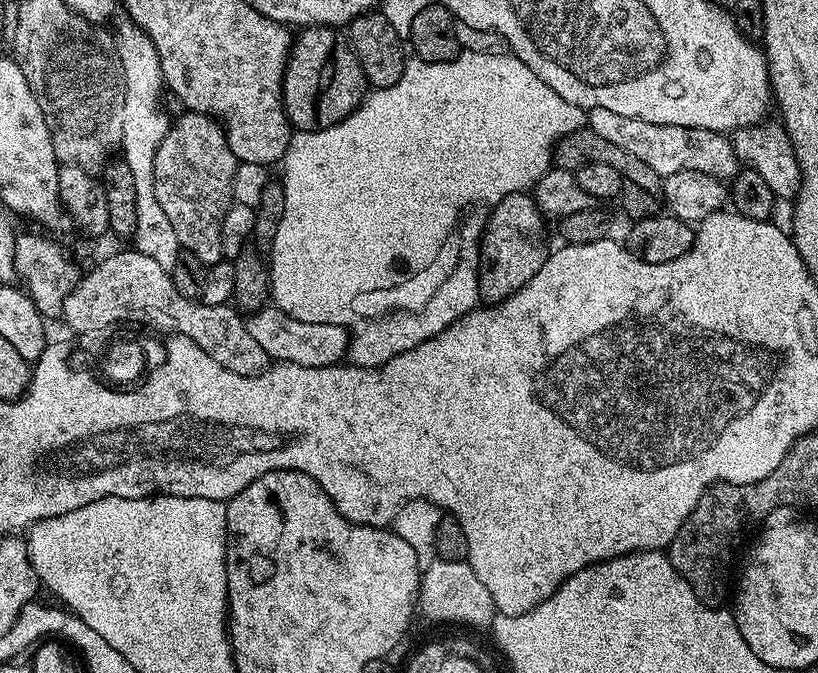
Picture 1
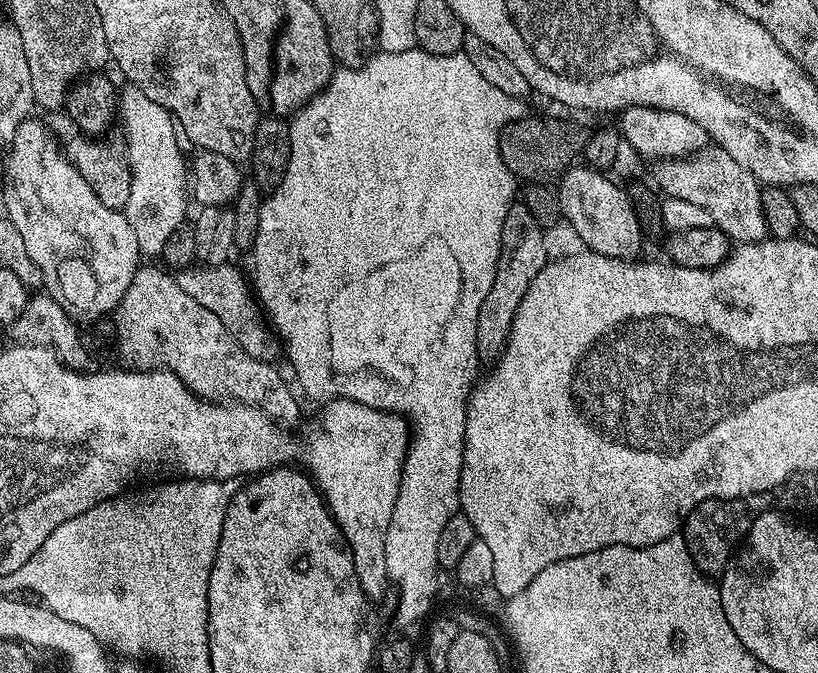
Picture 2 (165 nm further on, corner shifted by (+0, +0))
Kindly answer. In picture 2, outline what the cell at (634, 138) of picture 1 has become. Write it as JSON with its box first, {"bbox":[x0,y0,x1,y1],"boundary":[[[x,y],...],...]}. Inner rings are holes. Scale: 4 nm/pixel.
{"bbox":[655,146,769,244],"boundary":[[[709,146],[694,156],[657,163],[655,168],[655,183],[665,197],[677,196],[705,208],[712,215],[715,227],[724,231],[729,241],[753,244],[769,235],[760,197],[760,181],[750,174],[746,166],[734,162],[734,158],[730,158],[730,154],[721,148]]]}

